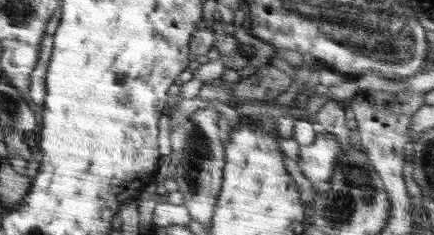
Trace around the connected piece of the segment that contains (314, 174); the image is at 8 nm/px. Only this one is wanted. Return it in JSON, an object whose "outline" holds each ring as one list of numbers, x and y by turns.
{"outline":[[317,135,316,139,307,144,307,146,299,146,299,161,297,164,303,172,303,174,309,179,312,183,325,181,328,182,339,164,339,158,343,154,344,150,341,149,339,142,333,135]]}

